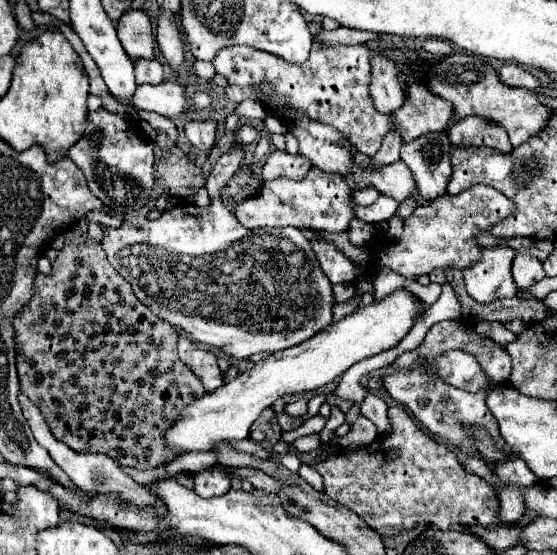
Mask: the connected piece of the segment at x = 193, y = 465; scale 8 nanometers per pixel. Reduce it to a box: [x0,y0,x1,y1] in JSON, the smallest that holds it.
[166,449,218,479]

